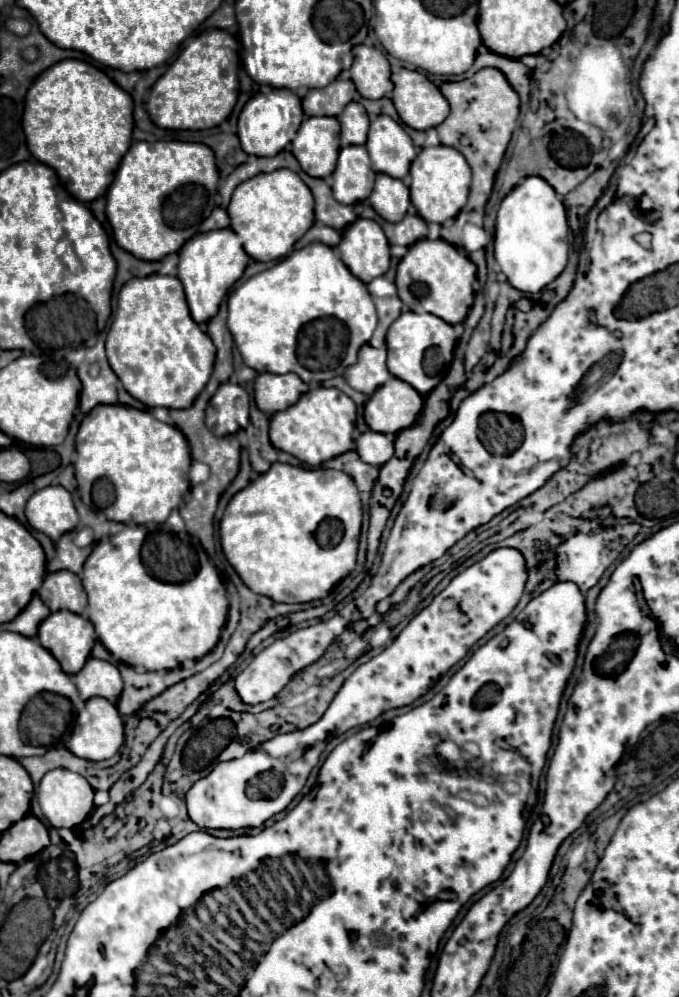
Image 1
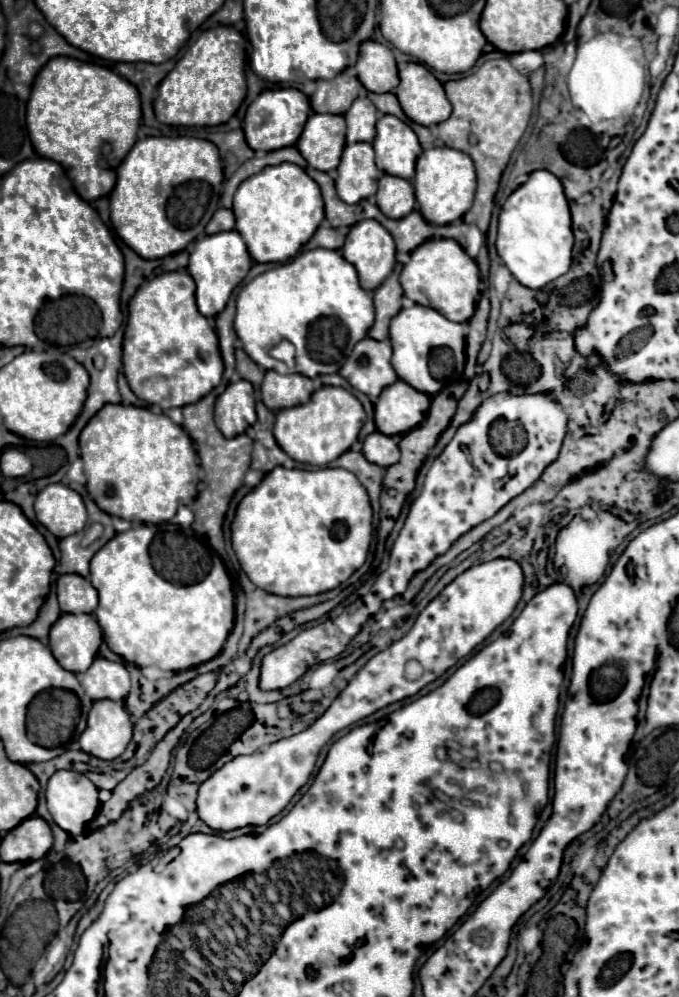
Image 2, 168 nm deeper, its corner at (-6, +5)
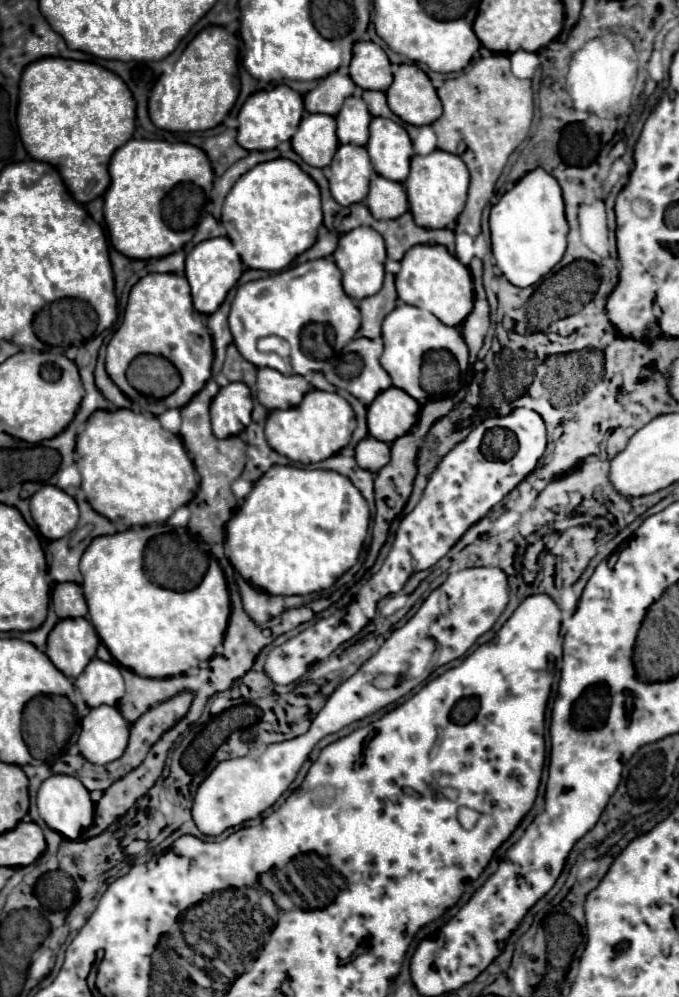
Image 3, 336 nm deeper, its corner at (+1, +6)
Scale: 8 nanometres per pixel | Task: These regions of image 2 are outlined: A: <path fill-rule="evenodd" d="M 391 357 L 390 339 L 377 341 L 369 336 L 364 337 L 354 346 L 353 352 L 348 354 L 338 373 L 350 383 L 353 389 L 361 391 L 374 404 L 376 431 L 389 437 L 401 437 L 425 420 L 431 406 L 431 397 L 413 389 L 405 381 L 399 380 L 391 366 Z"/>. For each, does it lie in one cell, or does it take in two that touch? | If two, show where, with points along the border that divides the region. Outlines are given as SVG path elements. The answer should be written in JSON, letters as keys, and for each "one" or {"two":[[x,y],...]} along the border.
{"A":{"two":[[398,380],[386,387],[378,395],[374,404]]}}

